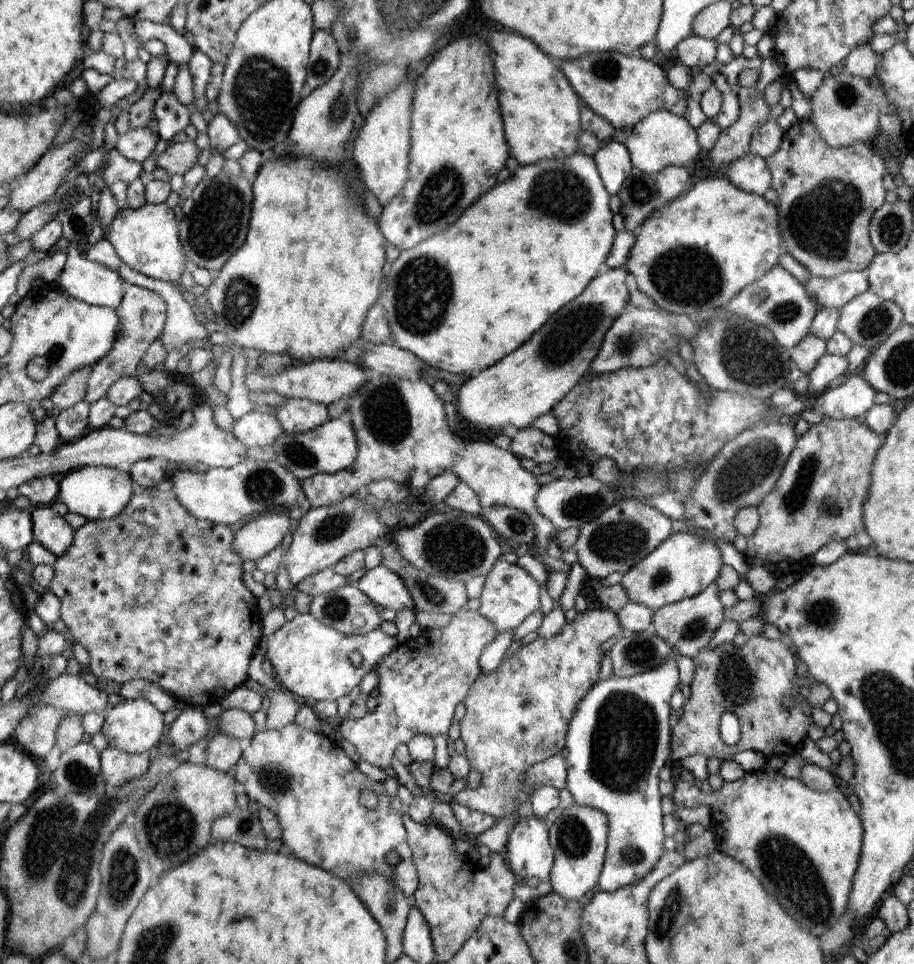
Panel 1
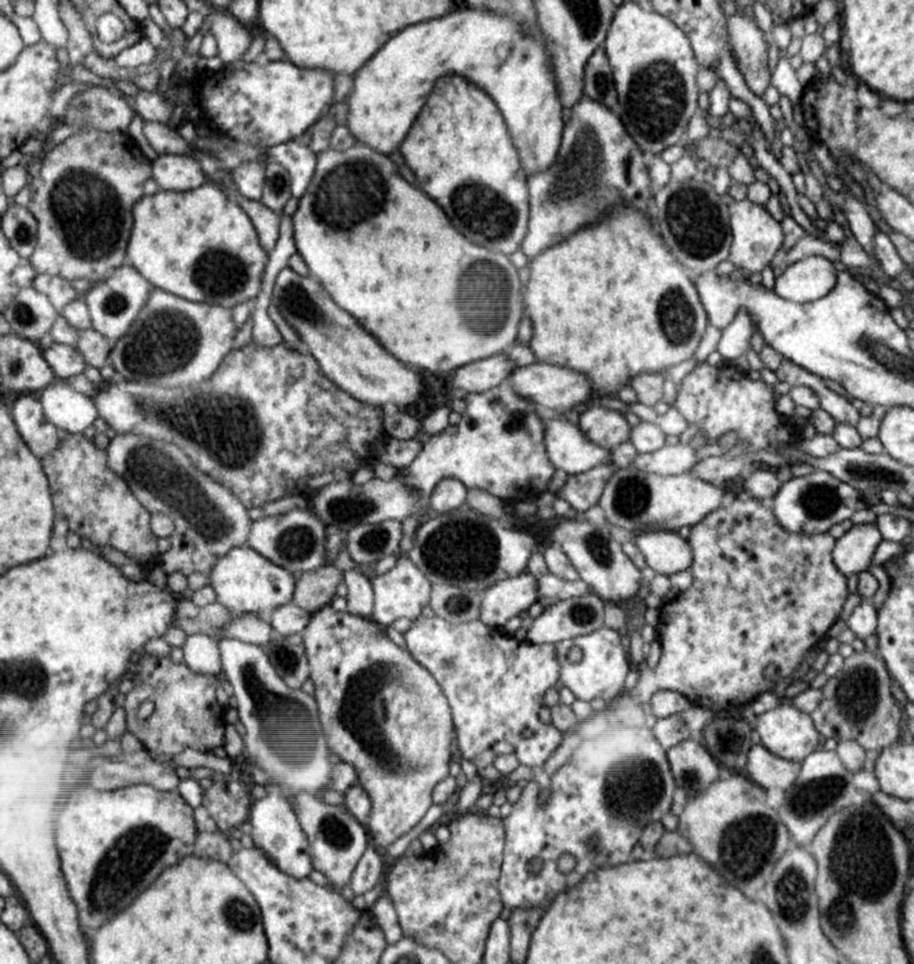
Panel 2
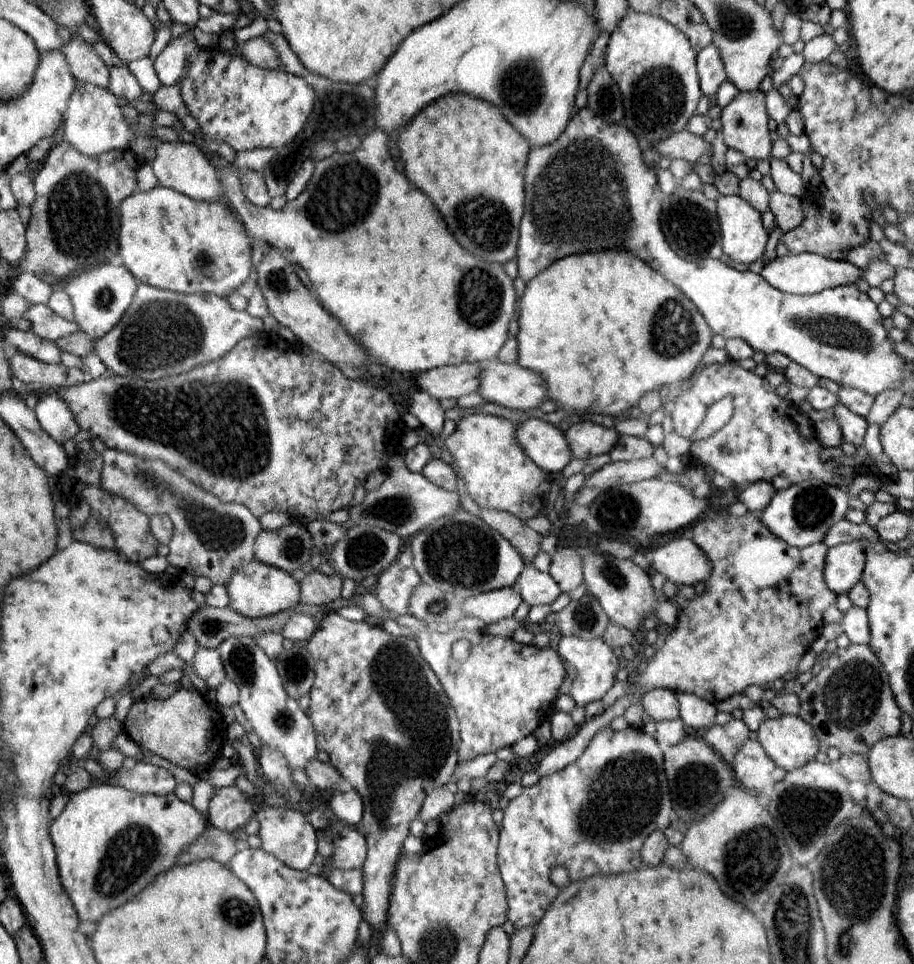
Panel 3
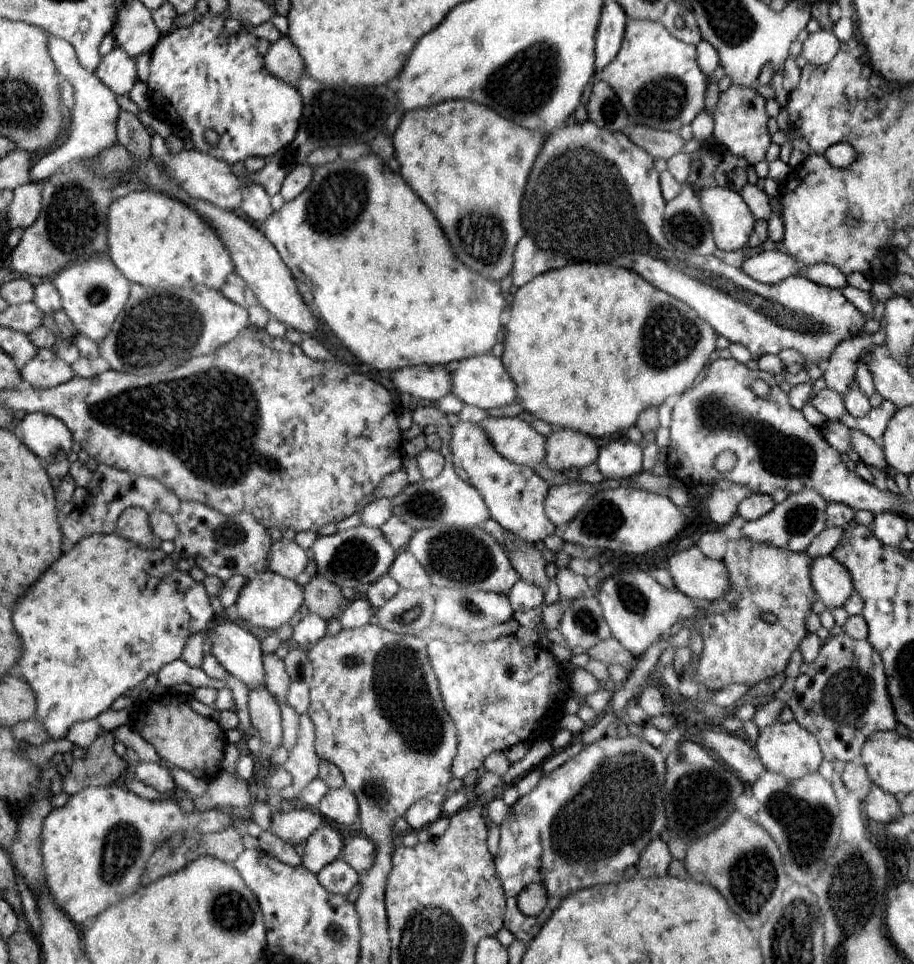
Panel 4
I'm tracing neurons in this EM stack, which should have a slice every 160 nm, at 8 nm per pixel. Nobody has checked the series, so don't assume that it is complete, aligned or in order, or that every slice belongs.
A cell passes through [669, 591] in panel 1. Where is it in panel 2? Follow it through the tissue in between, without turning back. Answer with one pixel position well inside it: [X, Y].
[246, 582]

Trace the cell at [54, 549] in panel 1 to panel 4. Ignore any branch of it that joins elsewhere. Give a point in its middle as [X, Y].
[835, 585]

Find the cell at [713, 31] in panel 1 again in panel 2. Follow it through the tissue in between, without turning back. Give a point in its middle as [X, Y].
[234, 41]

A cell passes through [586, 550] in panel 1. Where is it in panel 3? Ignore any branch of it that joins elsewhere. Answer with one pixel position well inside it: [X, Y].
[290, 549]

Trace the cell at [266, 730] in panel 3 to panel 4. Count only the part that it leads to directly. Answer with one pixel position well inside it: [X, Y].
[240, 652]

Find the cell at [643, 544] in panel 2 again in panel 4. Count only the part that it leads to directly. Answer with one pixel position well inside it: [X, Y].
[702, 579]

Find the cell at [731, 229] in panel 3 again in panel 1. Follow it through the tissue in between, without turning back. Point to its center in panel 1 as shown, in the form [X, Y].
[147, 240]

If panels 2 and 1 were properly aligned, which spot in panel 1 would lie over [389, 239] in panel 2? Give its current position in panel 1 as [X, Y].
[524, 239]

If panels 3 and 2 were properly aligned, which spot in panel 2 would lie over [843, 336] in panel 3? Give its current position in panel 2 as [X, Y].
[843, 336]

